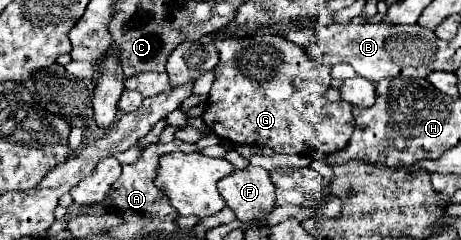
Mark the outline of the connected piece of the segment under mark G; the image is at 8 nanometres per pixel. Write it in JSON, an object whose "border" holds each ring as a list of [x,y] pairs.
{"border":[[[256,32],[254,36],[214,36],[212,38],[220,62],[214,68],[214,86],[204,106],[202,120],[206,126],[226,142],[236,146],[250,144],[250,146],[270,146],[278,154],[310,154],[314,150],[334,154],[344,150],[348,140],[354,134],[354,116],[350,104],[346,102],[330,102],[326,92],[330,88],[332,76],[330,66],[310,58],[302,46],[286,40],[284,34],[262,34]]]}

